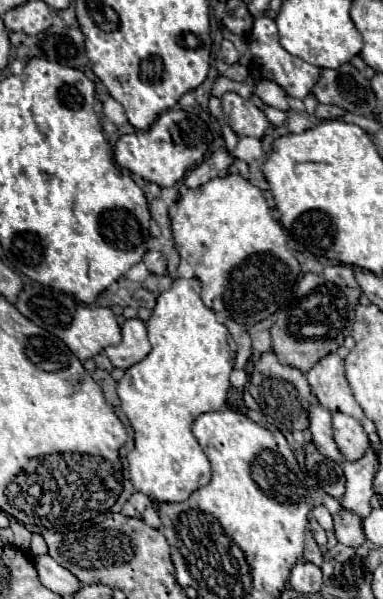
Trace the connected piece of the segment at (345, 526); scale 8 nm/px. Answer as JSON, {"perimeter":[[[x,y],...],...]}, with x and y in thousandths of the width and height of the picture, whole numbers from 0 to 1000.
{"perimeter":[[[890,846],[869,860],[869,873],[875,873],[875,896],[885,907],[911,913],[937,913],[953,903],[943,866],[922,853],[906,853],[901,846]]]}

